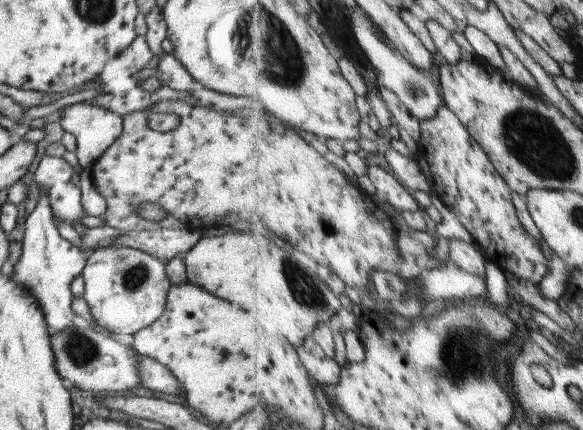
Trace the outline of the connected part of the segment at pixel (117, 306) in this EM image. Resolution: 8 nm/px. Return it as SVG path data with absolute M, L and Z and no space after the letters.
M122 245L90 252L79 275L83 280L82 297L95 320L94 328L130 336L152 324L163 311L170 287L164 266L159 258Z

